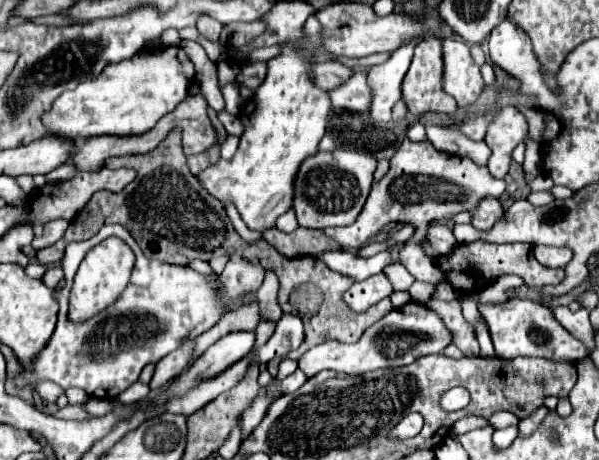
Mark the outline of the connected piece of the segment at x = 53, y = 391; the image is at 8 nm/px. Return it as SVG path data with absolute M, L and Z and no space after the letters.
M39 381L39 385L35 387L35 391L37 391L43 399L47 399L47 401L55 401L55 399L63 393L63 389L61 389L59 385L55 385L53 381Z

